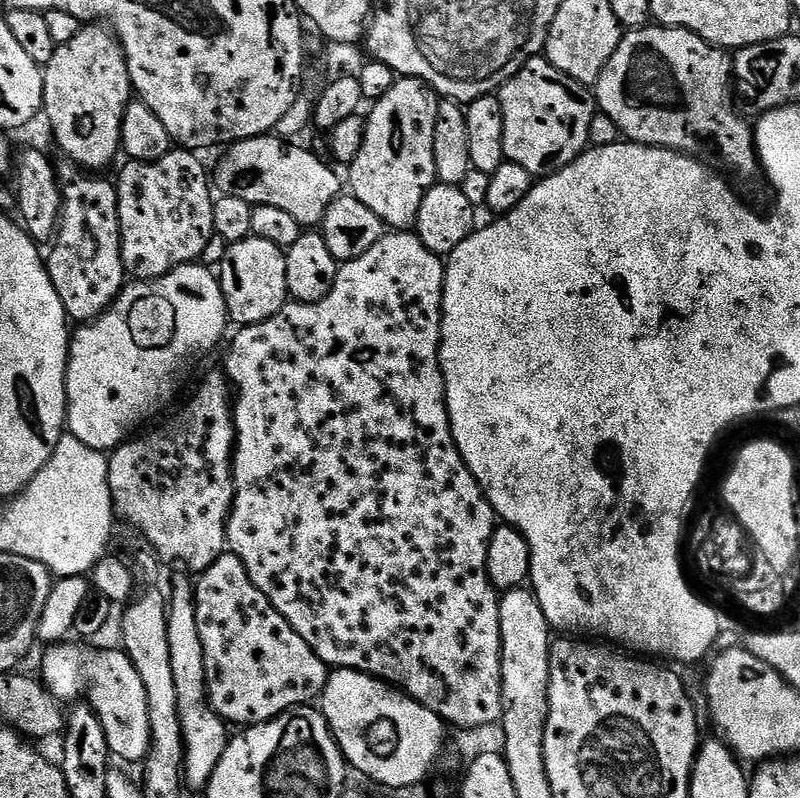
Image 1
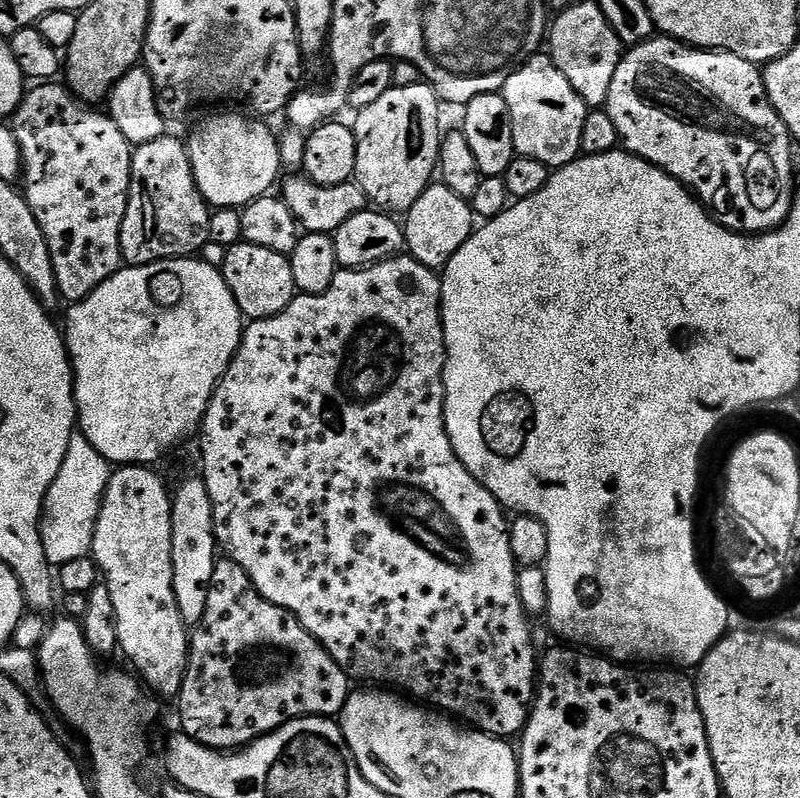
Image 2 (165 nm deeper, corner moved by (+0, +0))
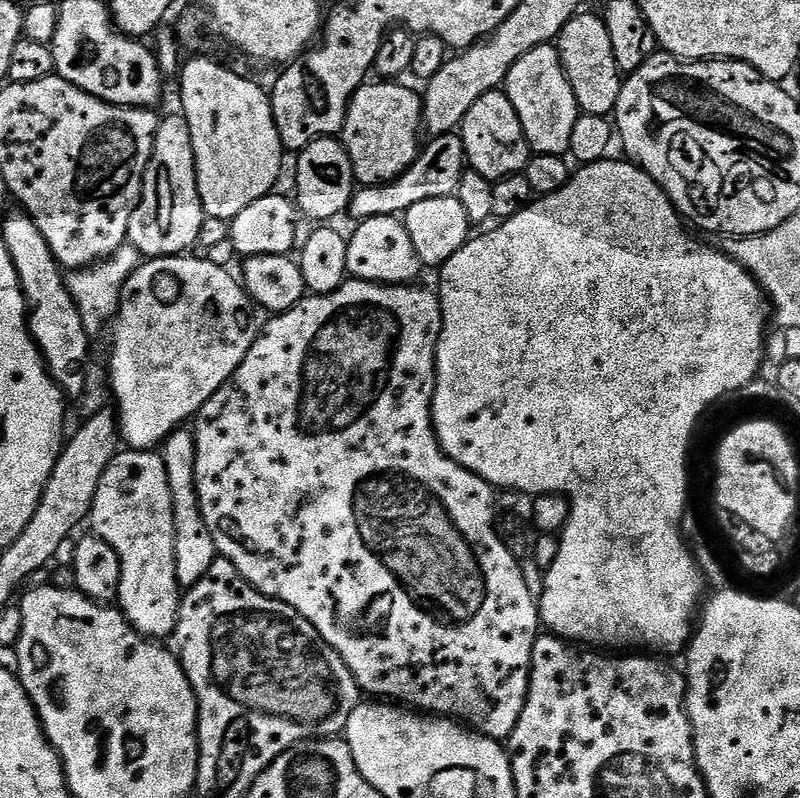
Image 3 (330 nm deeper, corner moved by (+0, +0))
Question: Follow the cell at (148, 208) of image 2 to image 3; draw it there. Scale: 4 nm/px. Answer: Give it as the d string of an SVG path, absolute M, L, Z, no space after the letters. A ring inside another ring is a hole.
M183 114L164 116L158 126L158 134L154 134L154 150L150 154L150 162L146 166L144 185L140 191L140 201L130 218L127 243L132 244L140 252L141 257L179 256L197 247L205 213L202 198L199 196L198 178L194 150L191 146L190 126Z

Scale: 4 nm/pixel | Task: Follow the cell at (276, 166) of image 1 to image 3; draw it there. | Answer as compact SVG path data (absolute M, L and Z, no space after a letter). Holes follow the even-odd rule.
M455 131L442 133L440 136L433 136L421 147L420 154L407 169L398 177L391 180L388 184L373 184L371 186L357 187L352 194L352 200L348 203L347 215L353 216L353 221L369 220L379 216L399 217L408 212L410 206L418 202L426 202L426 198L446 198L455 196L458 186L462 182L462 174L466 171L466 157L464 154L464 141L460 139Z

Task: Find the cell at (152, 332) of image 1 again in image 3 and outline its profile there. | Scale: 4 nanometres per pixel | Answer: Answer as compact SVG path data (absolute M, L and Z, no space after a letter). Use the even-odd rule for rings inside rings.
M181 254L179 256L157 256L155 258L149 259L146 263L143 263L139 268L136 269L136 273L133 274L128 281L124 283L124 295L120 298L120 310L116 313L116 318L114 321L114 329L116 328L116 333L112 336L112 388L110 384L110 392L116 395L116 404L120 407L120 412L118 411L118 423L120 425L120 434L123 440L123 443L127 445L129 449L132 450L152 450L157 446L163 445L164 441L168 439L169 436L172 435L173 432L177 431L181 426L187 425L184 424L193 419L199 413L200 407L206 403L207 400L216 393L221 386L235 374L238 370L238 366L241 362L246 358L246 354L250 350L250 346L254 346L254 342L256 341L258 335L258 323L256 324L256 312L258 313L257 305L252 303L252 297L248 295L247 292L244 291L244 285L241 283L239 279L236 280L231 275L233 274L229 269L223 268L222 266L214 266L214 262L210 262L206 258L201 258L200 260L196 256L192 256L196 254Z

